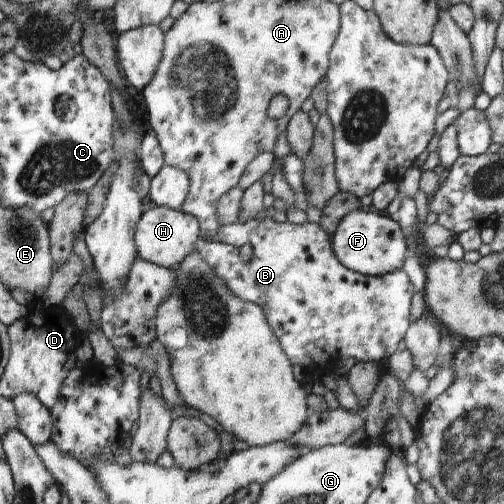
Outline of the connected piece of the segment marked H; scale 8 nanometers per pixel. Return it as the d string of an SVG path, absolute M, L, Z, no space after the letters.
M157 205L145 210L140 223L137 225L134 238L138 257L157 266L170 269L180 265L182 260L190 252L199 248L201 243L198 220L195 220L194 216L188 216L184 212Z

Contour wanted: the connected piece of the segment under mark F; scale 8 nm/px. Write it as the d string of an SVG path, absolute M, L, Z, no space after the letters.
M359 209L351 211L340 220L329 241L334 256L348 270L362 275L383 276L403 268L407 256L403 233L395 217Z

